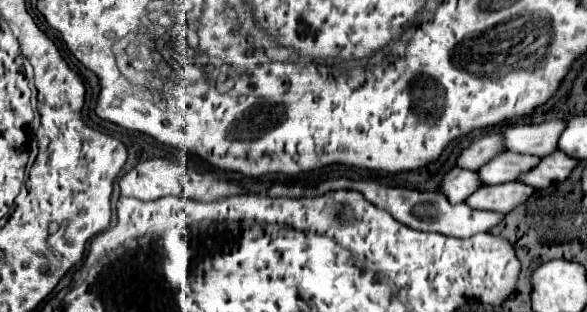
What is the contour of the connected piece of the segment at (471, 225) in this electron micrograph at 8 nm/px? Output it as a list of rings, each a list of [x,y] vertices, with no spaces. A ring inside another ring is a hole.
[[[346,178],[346,190],[358,190],[360,194],[364,194],[368,202],[372,202],[374,206],[380,206],[382,210],[388,210],[398,222],[402,222],[408,228],[416,228],[422,232],[440,232],[444,236],[468,238],[478,232],[488,232],[492,226],[500,224],[500,218],[504,218],[500,212],[472,210],[466,204],[452,206],[440,192],[418,192],[410,188],[386,186],[386,184],[372,182],[372,180],[350,180],[350,178]]]

